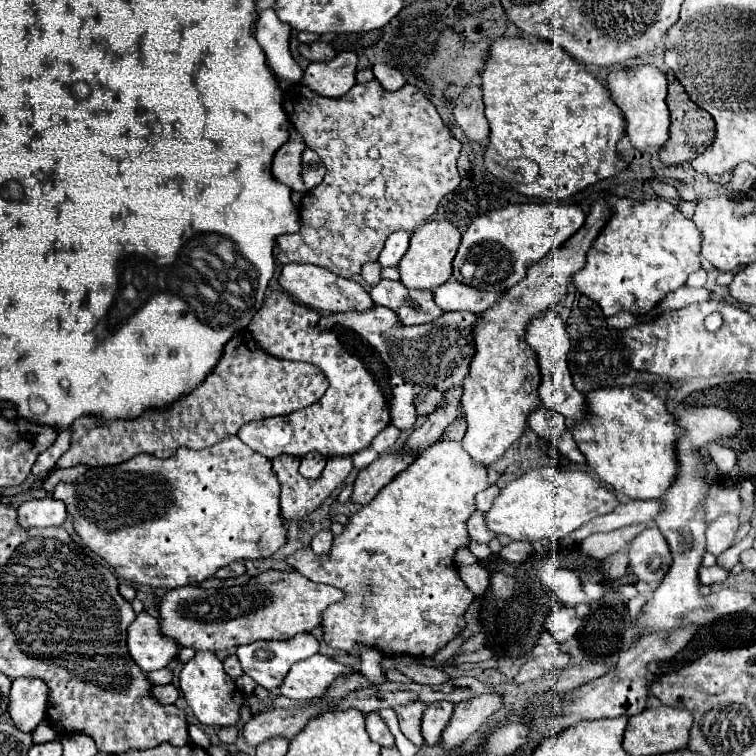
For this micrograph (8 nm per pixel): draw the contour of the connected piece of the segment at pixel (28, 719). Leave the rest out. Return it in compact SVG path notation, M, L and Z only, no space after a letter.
M38 678L12 680L8 694L8 714L18 730L32 732L46 718L48 688Z

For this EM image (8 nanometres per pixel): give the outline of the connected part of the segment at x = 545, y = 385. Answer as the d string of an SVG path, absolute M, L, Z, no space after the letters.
M550 308L542 316L530 320L530 324L526 326L526 344L530 344L530 348L536 350L536 358L538 358L538 366L540 366L540 374L542 374L542 382L538 388L542 402L548 408L560 412L570 422L580 420L586 414L586 400L572 384L568 366L566 366L566 354L570 350L568 332L564 328L562 318L554 312L554 308Z

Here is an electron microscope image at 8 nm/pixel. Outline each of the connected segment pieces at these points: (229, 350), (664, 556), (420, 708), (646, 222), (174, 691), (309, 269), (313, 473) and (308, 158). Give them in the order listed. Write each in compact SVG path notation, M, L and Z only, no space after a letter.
M240 330L226 344L224 354L222 354L218 366L212 370L212 374L208 374L208 378L196 390L192 390L186 398L180 398L172 408L168 408L164 412L148 410L146 414L142 414L136 420L114 420L114 422L104 422L100 426L96 426L96 420L90 416L82 416L82 418L74 420L70 426L70 430L72 430L70 448L66 454L62 454L56 468L66 468L66 466L70 468L76 464L110 466L110 464L126 462L126 460L134 458L136 454L170 458L182 446L194 448L194 450L208 448L228 436L234 436L240 430L240 426L246 422L262 420L262 418L270 418L270 416L284 416L294 410L306 408L306 406L314 404L316 400L320 400L326 390L328 390L328 380L316 366L272 358L256 344L256 340L252 338L252 334L248 330Z
M656 526L646 528L628 544L628 556L630 556L630 568L638 576L638 580L644 580L654 586L662 582L672 562L666 538Z
M410 702L406 706L396 706L394 710L398 714L398 722L400 722L402 734L412 744L416 744L420 748L424 744L424 738L420 734L420 718L422 718L422 712L426 710L426 704L424 702Z
M610 196L608 202L614 206L614 216L594 240L584 268L574 274L574 286L596 302L606 316L622 310L636 312L634 300L652 300L652 310L700 268L702 234L692 220L682 220L682 212L666 200L638 202Z
M166 684L166 686L154 686L152 694L154 694L154 698L156 698L158 702L174 704L174 702L178 700L178 696L180 696L180 690L178 690L174 684Z
M286 264L280 274L280 286L298 302L324 312L350 312L350 310L370 310L374 306L370 294L354 280L340 278L326 268L314 264Z
M306 454L302 460L300 460L300 474L306 476L306 478L320 478L322 476L322 470L324 470L324 464L326 464L326 458L320 456L320 454Z
M306 150L302 154L302 180L306 184L306 188L314 188L322 182L324 178L324 166L322 166L322 160L316 152L312 150Z

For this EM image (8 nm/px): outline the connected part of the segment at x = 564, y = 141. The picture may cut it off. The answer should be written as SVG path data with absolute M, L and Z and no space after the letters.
M538 38L496 40L482 72L482 92L486 118L490 122L490 142L484 150L484 166L520 194L528 198L542 196L542 200L567 201L588 186L630 166L630 162L622 160L616 152L616 144L624 136L626 126L622 110L618 110L610 98L606 86L552 42L542 44Z

